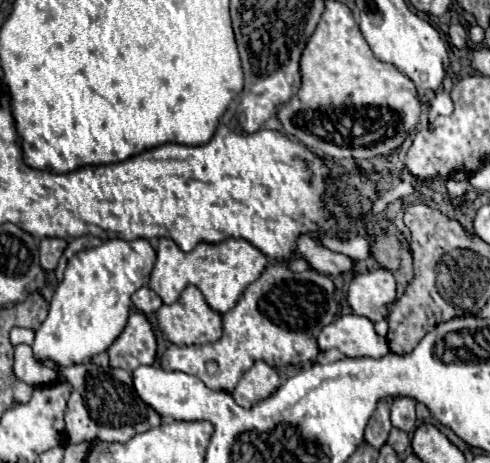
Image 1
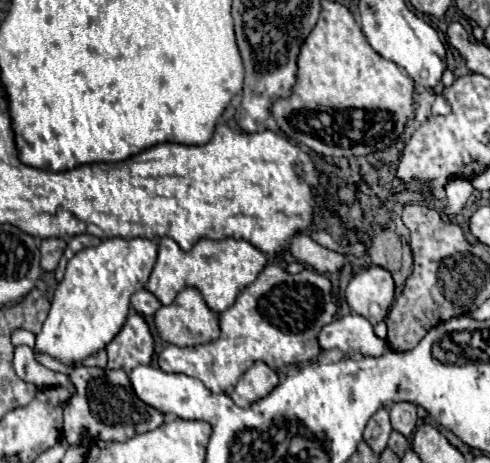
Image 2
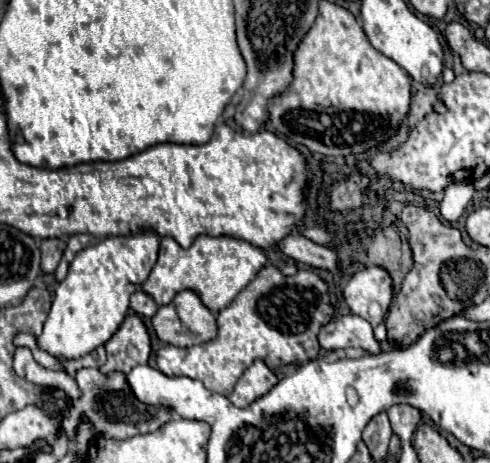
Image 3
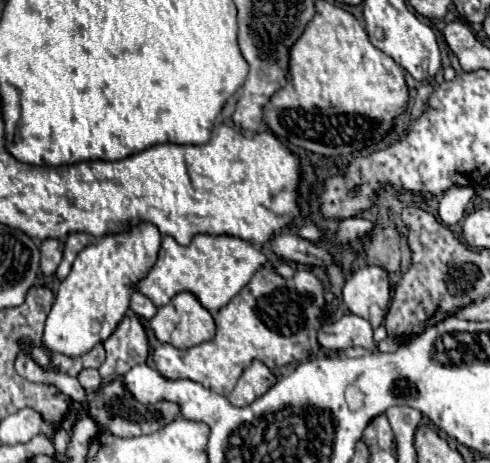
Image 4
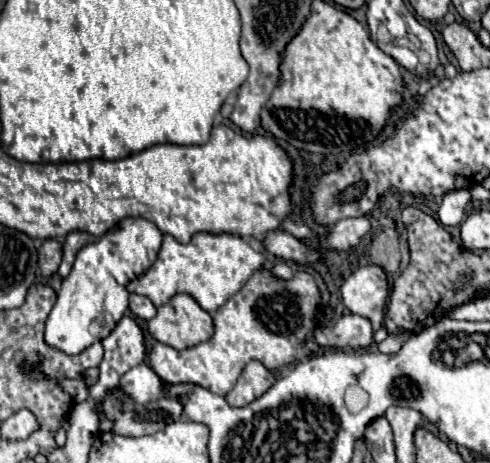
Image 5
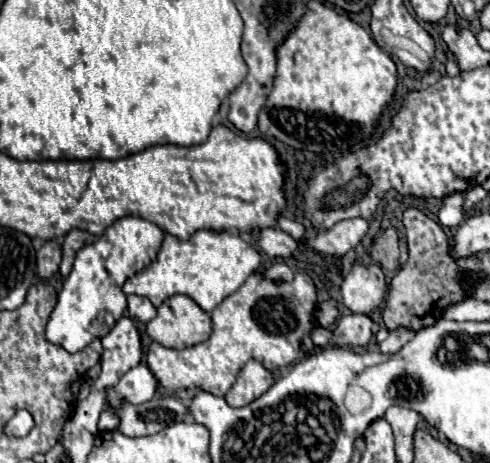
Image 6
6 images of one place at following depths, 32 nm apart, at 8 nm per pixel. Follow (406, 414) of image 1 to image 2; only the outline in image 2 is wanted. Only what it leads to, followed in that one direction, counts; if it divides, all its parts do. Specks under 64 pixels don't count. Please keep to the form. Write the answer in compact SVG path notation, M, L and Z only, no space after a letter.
M396 402L390 406L390 420L392 420L392 428L398 430L400 434L404 434L406 438L412 436L414 428L416 428L416 406L412 402Z

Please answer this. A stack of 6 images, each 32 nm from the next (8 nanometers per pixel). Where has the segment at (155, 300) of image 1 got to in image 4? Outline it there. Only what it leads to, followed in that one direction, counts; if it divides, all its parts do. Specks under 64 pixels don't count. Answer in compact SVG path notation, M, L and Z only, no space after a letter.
M134 292L134 294L132 294L132 298L130 298L130 308L132 308L134 314L138 314L138 316L142 316L142 318L146 318L146 320L150 320L150 318L156 314L154 302L152 302L148 296L140 294L140 292Z

